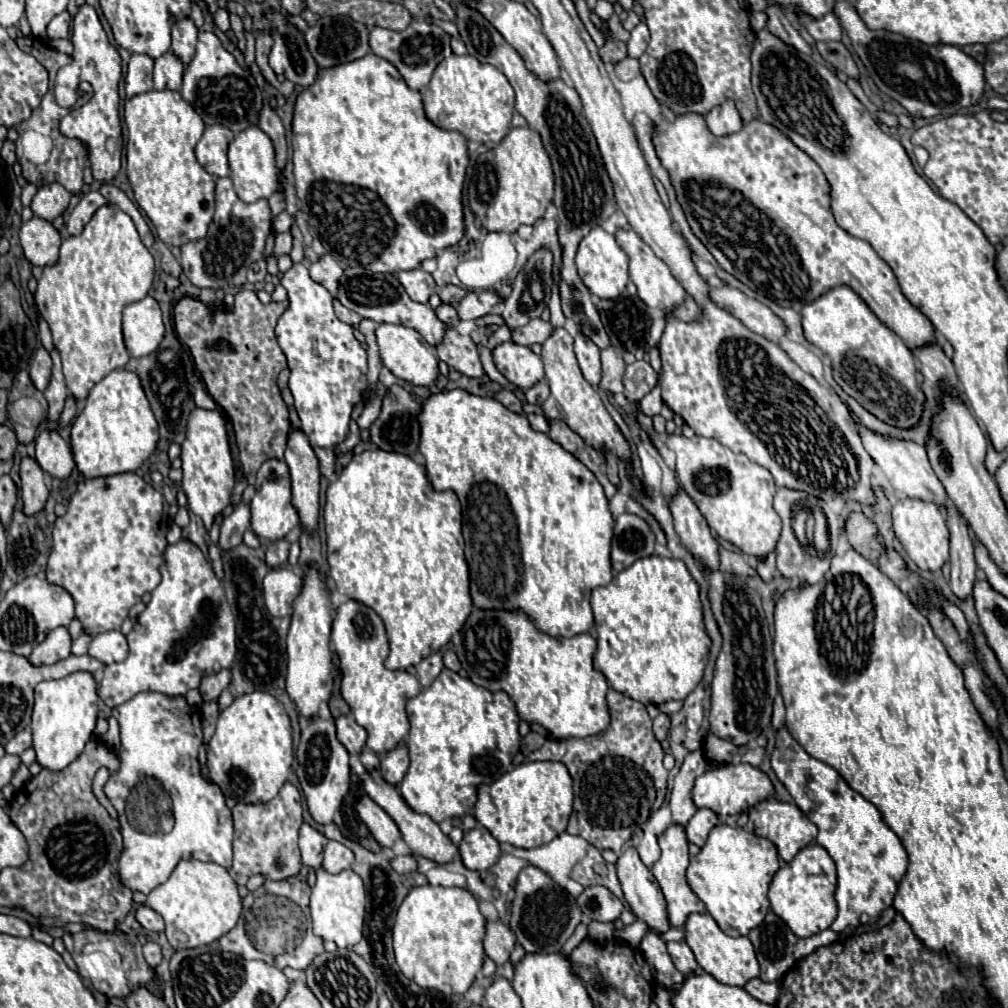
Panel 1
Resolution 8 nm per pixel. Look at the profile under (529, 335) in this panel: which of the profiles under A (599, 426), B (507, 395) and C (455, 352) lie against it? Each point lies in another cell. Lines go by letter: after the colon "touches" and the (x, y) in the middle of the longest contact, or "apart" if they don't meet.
A: touches (549, 336)
B: apart
C: apart

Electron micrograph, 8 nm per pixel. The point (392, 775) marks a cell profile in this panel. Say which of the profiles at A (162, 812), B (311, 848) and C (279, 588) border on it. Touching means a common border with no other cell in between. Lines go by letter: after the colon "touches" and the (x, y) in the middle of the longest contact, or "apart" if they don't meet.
A: apart
B: apart
C: apart

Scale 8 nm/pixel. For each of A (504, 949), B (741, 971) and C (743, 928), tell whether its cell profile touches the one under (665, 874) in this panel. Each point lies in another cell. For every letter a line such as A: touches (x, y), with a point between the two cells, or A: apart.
A: apart
B: touches (691, 914)
C: touches (692, 889)

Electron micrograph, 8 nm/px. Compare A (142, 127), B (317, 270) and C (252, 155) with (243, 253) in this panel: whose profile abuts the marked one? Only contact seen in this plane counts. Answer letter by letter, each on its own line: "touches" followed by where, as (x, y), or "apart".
A: touches (212, 217)
B: apart
C: touches (239, 196)

